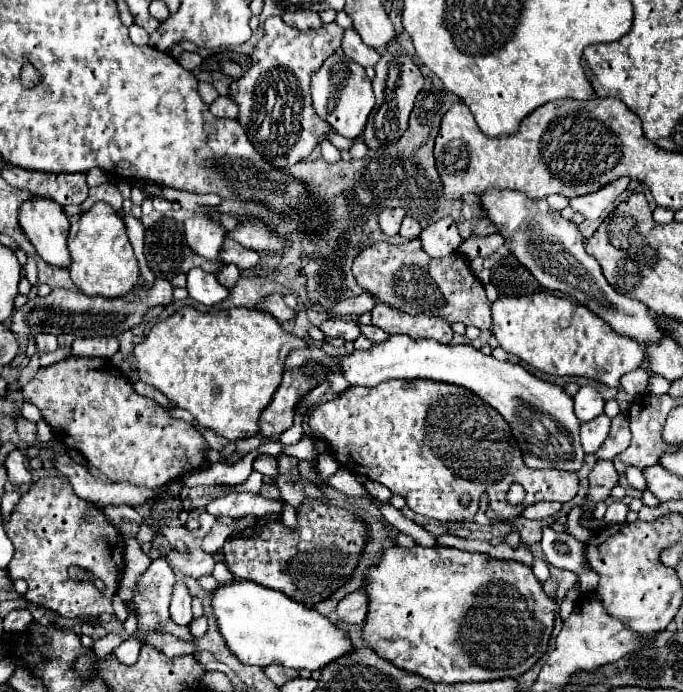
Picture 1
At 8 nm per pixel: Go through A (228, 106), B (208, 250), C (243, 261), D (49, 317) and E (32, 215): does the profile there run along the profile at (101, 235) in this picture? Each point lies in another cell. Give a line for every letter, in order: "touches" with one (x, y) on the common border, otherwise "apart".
A: apart
B: apart
C: apart
D: touches (106, 297)
E: touches (68, 247)

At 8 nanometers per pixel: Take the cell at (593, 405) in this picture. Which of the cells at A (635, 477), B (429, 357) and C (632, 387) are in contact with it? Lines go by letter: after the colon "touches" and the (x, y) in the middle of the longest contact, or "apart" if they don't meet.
A: apart
B: touches (574, 411)
C: apart

